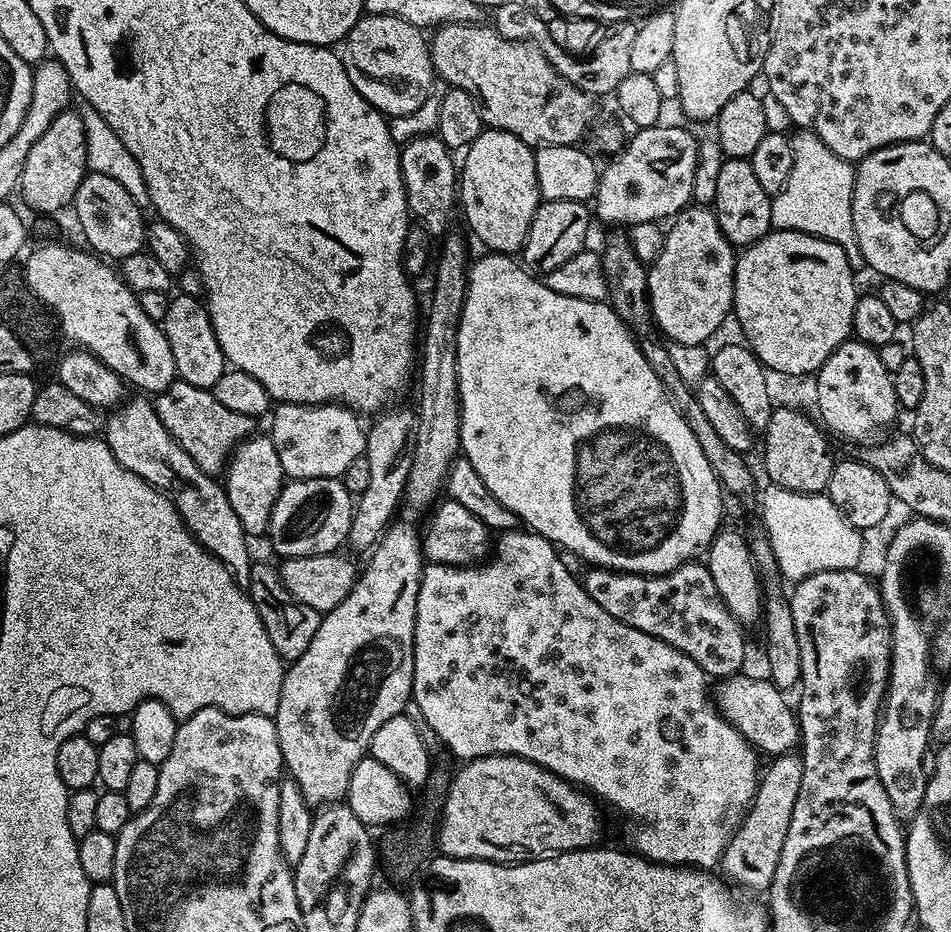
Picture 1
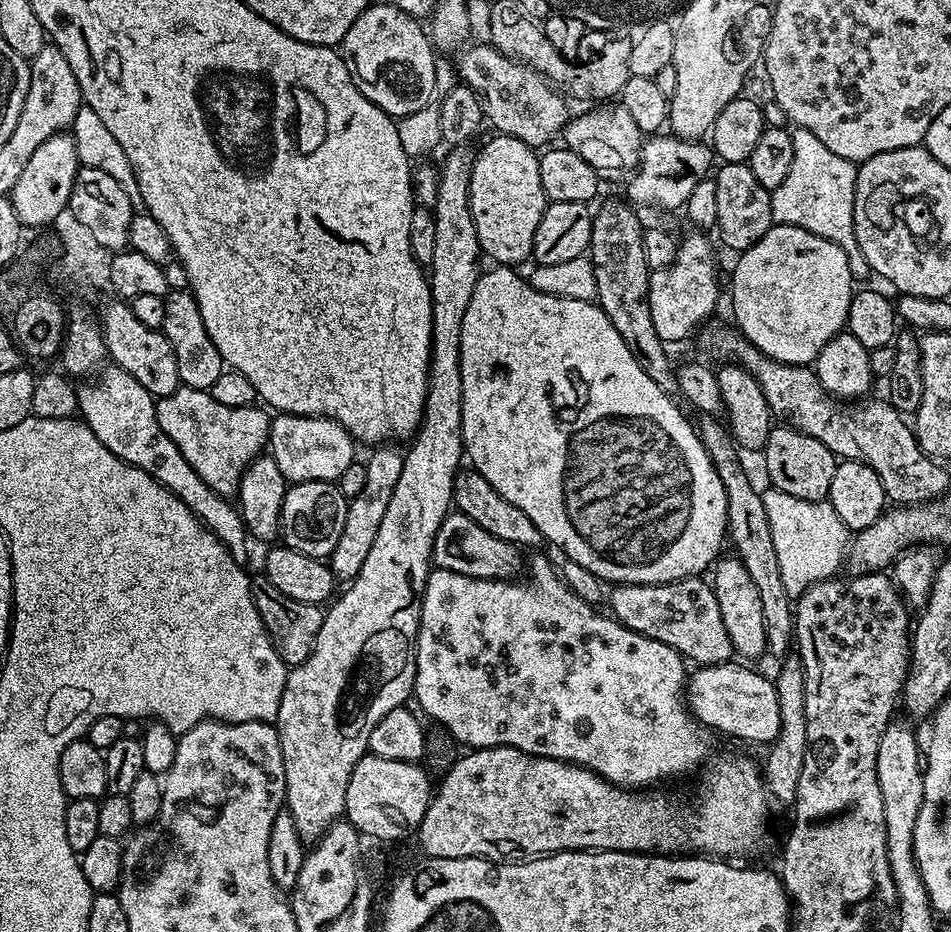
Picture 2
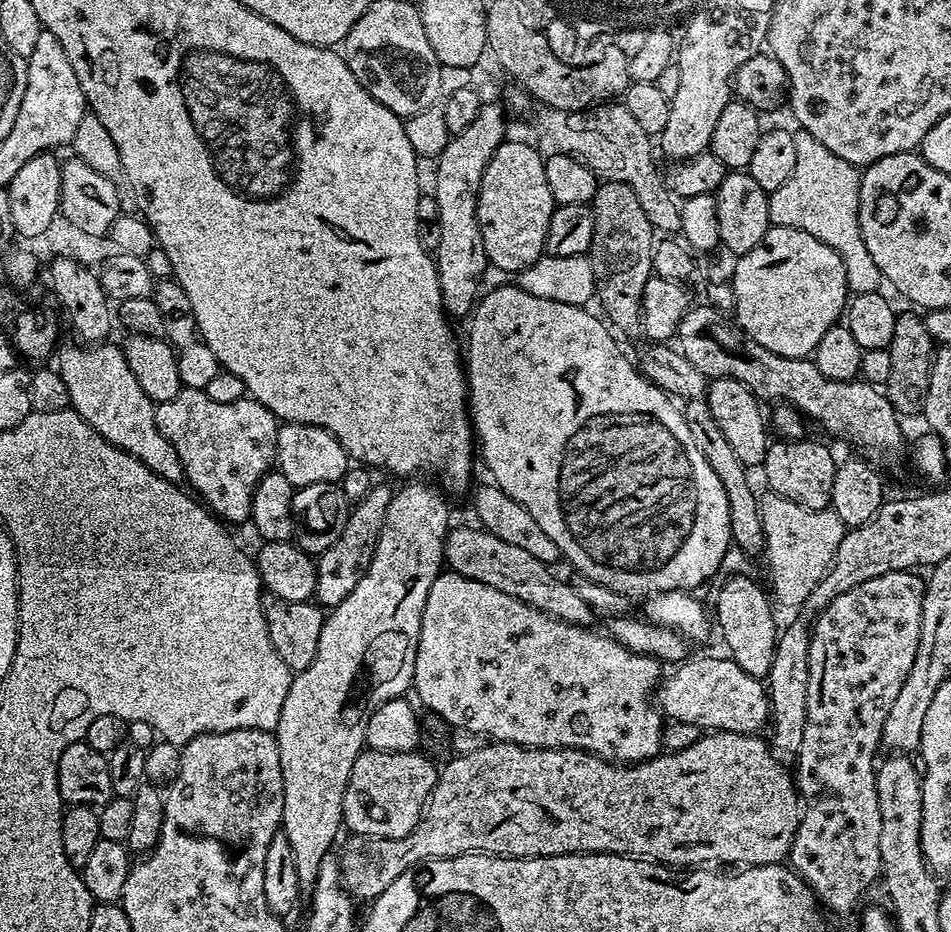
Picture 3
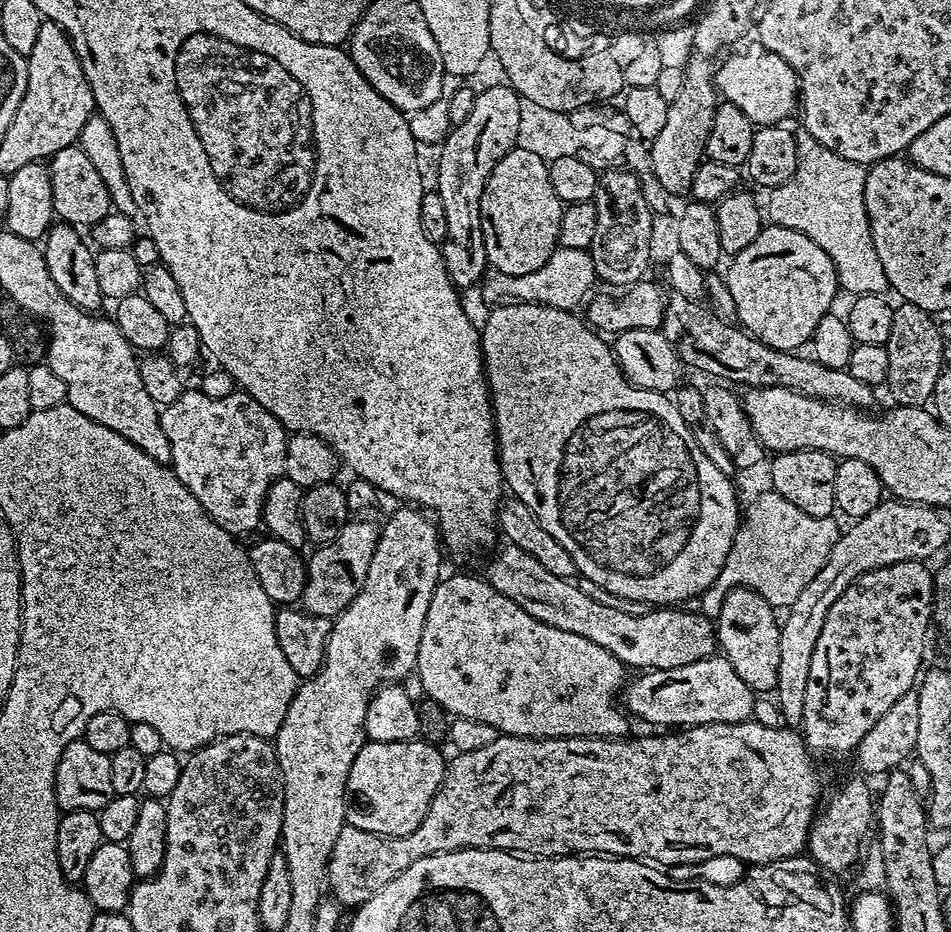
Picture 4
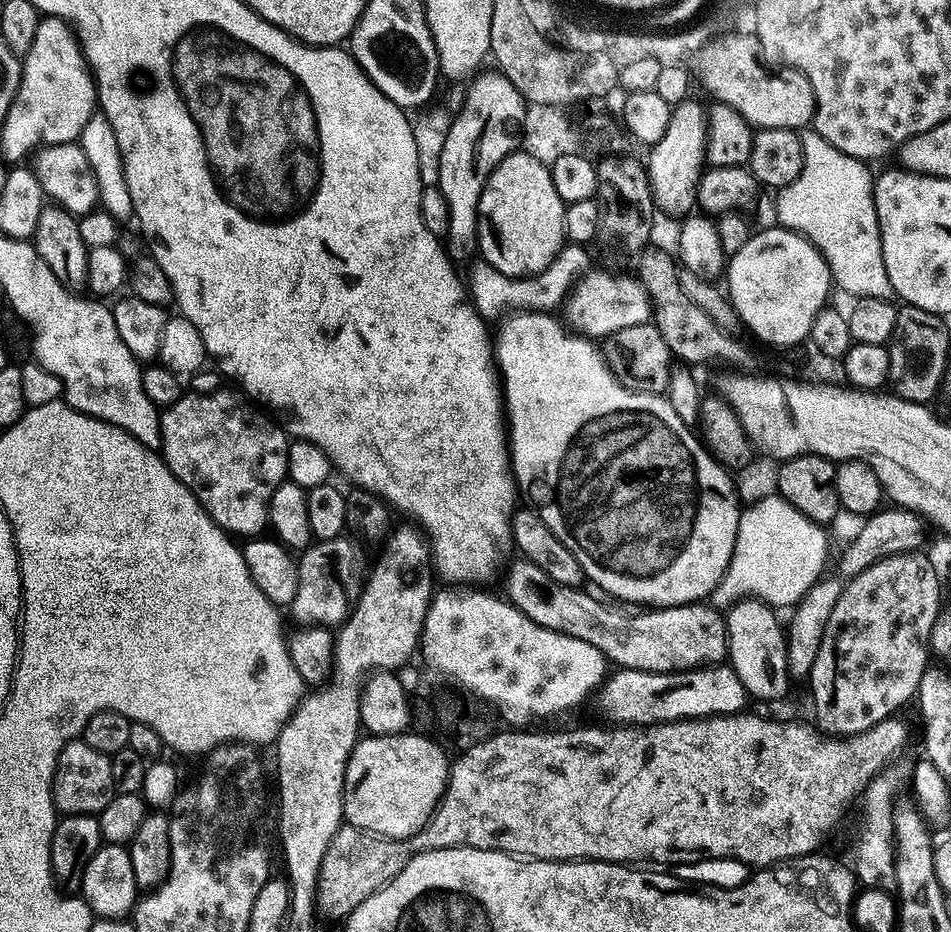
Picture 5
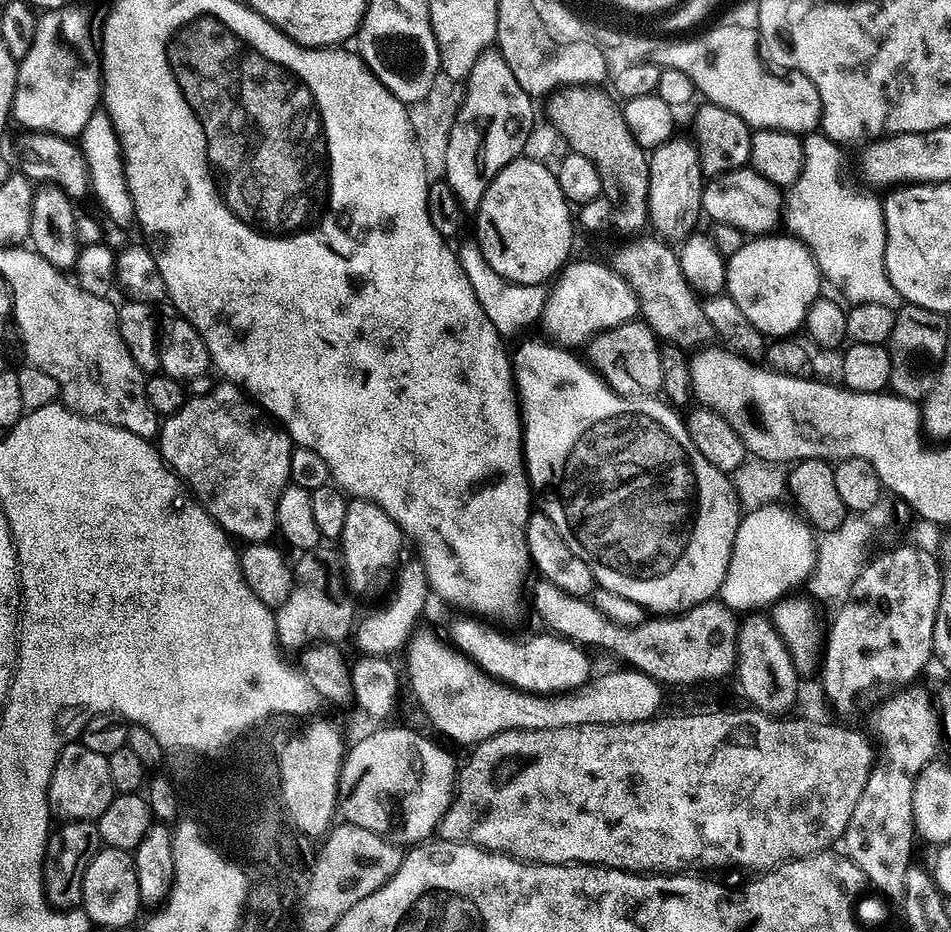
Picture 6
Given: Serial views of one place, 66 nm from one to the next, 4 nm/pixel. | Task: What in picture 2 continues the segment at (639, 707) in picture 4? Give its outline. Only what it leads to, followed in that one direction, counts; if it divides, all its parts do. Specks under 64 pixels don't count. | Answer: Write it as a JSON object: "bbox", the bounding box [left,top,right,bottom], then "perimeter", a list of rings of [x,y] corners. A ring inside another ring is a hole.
{"bbox":[686,662,782,745],"perimeter":[[[725,662],[723,664],[706,664],[695,669],[696,673],[686,680],[686,699],[688,710],[706,728],[713,733],[725,732],[736,740],[749,740],[752,744],[771,745],[778,738],[782,718],[778,708],[778,694],[775,683],[768,680],[760,672],[755,672],[752,666],[744,662]]]}

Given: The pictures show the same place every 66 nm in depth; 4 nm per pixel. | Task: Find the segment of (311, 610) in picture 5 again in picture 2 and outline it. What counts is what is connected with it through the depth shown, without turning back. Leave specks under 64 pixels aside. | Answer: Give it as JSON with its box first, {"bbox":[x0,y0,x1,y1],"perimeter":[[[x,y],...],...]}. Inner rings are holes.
{"bbox":[330,446,404,582],"perimeter":[[[376,446],[366,459],[364,469],[366,478],[362,490],[357,496],[351,497],[346,510],[346,526],[342,526],[342,535],[338,537],[338,546],[334,546],[330,557],[332,575],[340,582],[351,582],[356,579],[358,570],[370,555],[374,546],[374,538],[378,538],[378,526],[386,514],[386,506],[390,498],[394,498],[394,486],[398,486],[398,477],[402,475],[404,465],[404,452],[396,446]]]}

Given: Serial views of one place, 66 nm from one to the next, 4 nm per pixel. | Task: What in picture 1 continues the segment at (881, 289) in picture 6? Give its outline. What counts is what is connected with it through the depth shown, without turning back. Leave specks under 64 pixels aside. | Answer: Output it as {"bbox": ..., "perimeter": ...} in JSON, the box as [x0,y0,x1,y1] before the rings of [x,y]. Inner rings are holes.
{"bbox":[772,130,865,270],"perimeter":[[[796,130],[791,133],[792,149],[794,150],[794,167],[790,169],[790,178],[786,178],[786,186],[772,196],[772,227],[782,232],[805,232],[815,236],[821,242],[842,246],[844,259],[850,262],[854,270],[865,267],[864,255],[856,244],[854,234],[854,218],[852,217],[852,199],[854,198],[854,182],[856,169],[853,161],[843,160],[822,138],[807,130]]]}

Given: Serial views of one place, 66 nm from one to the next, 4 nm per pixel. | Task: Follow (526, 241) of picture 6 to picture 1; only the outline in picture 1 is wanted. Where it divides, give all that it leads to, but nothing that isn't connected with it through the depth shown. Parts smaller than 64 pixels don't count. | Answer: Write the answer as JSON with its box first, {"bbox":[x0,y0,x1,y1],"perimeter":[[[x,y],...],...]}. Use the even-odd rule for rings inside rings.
{"bbox":[458,127,542,254],"perimeter":[[[485,127],[463,153],[462,163],[458,168],[458,200],[464,204],[464,220],[468,228],[485,244],[492,254],[516,254],[521,251],[530,230],[531,219],[541,204],[542,197],[538,190],[536,173],[536,153],[533,145],[514,138],[514,134],[497,128]]]}

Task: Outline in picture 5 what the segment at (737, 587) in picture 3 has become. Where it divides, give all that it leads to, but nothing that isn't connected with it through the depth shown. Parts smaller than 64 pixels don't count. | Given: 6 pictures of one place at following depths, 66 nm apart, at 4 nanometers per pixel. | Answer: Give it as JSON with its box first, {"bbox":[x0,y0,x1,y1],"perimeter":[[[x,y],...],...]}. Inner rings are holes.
{"bbox":[727,598,788,700],"perimeter":[[[749,598],[737,600],[727,609],[728,655],[730,666],[738,674],[745,693],[756,700],[780,700],[788,692],[788,649],[782,620],[775,616],[769,605]]]}

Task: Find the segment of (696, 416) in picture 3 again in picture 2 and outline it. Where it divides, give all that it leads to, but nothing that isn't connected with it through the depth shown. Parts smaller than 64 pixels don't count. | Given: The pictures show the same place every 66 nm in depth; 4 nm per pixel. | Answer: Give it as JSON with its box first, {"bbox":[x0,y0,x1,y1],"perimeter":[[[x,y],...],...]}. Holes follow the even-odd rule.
{"bbox":[698,415,794,658],"perimeter":[[[701,415],[698,423],[698,435],[722,486],[726,490],[726,514],[728,515],[728,534],[727,539],[733,544],[735,555],[746,566],[746,571],[750,573],[750,578],[754,586],[758,586],[758,595],[762,597],[762,616],[766,618],[766,636],[768,647],[767,655],[780,656],[784,658],[789,655],[790,649],[794,644],[794,604],[788,595],[786,586],[782,586],[782,570],[778,566],[778,550],[774,550],[774,534],[770,534],[770,518],[766,518],[766,506],[761,493],[756,492],[750,486],[746,478],[746,473],[742,471],[740,465],[740,452],[735,440],[732,439],[731,432],[715,416]]]}

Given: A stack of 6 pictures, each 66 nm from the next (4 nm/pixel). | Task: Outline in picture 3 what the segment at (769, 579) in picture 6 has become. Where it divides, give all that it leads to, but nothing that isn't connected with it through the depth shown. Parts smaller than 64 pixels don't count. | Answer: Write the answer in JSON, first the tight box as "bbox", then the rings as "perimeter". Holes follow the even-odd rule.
{"bbox":[760,494,846,608],"perimeter":[[[775,494],[760,497],[762,526],[766,534],[764,556],[768,560],[768,572],[772,575],[771,591],[776,591],[775,599],[788,608],[796,608],[807,601],[808,596],[818,586],[818,582],[828,572],[835,558],[838,542],[842,542],[846,525],[835,512],[806,510],[794,502]]]}

